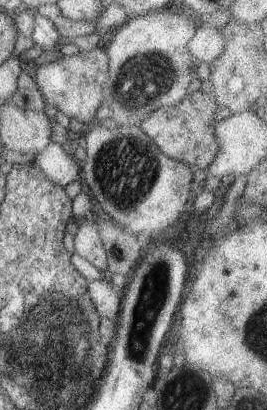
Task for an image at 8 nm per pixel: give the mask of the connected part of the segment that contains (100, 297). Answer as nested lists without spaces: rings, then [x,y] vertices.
[[[100,279],[87,281],[87,293],[98,315],[116,323],[120,310],[121,292]]]

